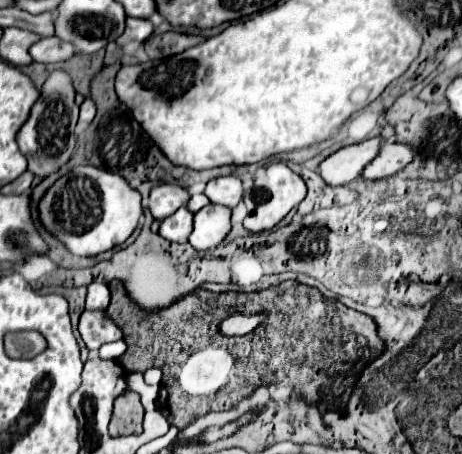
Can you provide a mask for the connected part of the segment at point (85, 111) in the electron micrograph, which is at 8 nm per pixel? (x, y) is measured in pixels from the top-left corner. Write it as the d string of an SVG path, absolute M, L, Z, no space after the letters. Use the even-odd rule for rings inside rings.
M86 97L84 103L80 105L80 119L78 119L78 125L76 125L76 133L82 133L88 127L88 123L92 123L94 115L96 115L94 101L90 97Z

